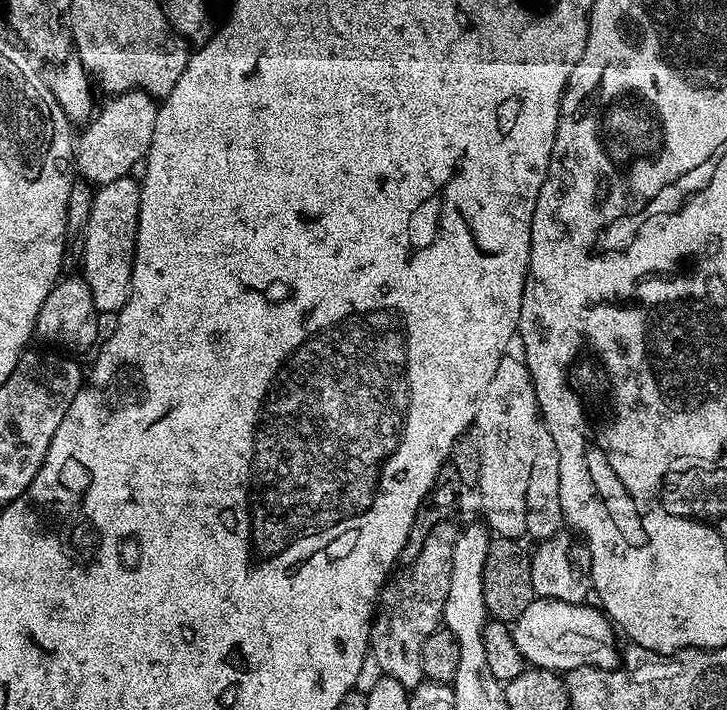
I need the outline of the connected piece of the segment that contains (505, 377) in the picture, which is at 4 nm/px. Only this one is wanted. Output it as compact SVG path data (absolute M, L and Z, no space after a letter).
M505 354L494 370L494 378L484 387L476 404L474 431L480 438L482 450L482 470L480 471L480 504L484 507L483 523L497 537L520 538L526 533L526 485L530 483L530 465L534 462L534 434L538 427L536 391L519 355Z

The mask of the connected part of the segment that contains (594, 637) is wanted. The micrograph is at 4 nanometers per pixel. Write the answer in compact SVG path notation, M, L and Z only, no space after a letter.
M535 598L530 602L530 606L526 607L522 616L511 625L514 646L518 646L524 661L531 667L545 668L551 672L561 674L566 674L571 668L577 668L583 664L595 666L596 668L617 667L622 660L618 648L616 652L617 629L599 607L593 606L591 608L590 605L591 603L588 602L571 604L565 600L541 600L539 598Z

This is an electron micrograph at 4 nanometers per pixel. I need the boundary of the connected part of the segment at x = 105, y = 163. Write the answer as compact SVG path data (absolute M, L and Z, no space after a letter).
M142 91L121 92L113 95L104 109L87 121L84 133L79 133L74 144L74 164L85 181L92 186L109 184L129 175L136 163L145 159L154 138L157 101Z

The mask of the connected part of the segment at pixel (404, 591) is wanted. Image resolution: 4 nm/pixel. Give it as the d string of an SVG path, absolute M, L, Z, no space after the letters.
M445 522L431 530L418 558L403 566L380 589L374 608L370 633L370 656L381 669L407 690L414 689L426 679L422 670L422 642L441 627L446 606L446 594L450 594L450 578L454 562L454 542L457 529Z

